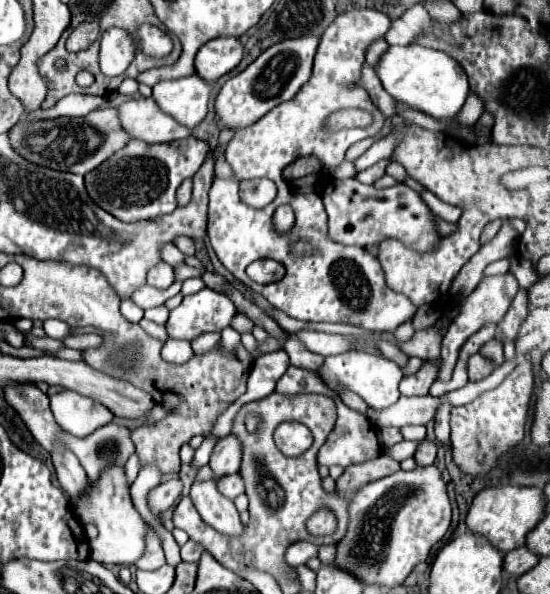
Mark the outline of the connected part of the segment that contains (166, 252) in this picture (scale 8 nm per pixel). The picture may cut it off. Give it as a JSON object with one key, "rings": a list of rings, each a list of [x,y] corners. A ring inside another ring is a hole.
{"rings":[[[167,244],[162,247],[160,254],[162,260],[170,264],[174,269],[184,265],[184,255],[178,251],[178,247],[174,244]]]}

